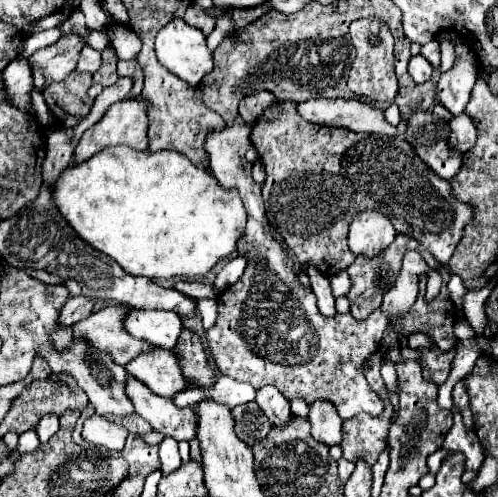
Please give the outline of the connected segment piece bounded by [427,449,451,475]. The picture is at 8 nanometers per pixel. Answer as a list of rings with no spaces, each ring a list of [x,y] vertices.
[[[439,449],[436,452],[430,454],[427,459],[429,472],[436,475],[441,467],[442,461],[448,455],[448,453],[451,453],[451,452],[446,451],[445,449]]]

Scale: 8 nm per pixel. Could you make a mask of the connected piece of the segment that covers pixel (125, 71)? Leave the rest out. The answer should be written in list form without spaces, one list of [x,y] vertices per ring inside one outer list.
[[[118,61],[118,75],[128,75],[134,81],[130,95],[140,95],[142,91],[142,69],[136,61]]]

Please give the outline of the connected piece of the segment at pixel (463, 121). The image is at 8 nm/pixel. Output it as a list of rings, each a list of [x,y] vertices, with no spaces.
[[[466,113],[452,117],[448,123],[448,139],[446,141],[448,141],[448,147],[452,151],[460,151],[460,153],[468,151],[476,141],[474,121]]]

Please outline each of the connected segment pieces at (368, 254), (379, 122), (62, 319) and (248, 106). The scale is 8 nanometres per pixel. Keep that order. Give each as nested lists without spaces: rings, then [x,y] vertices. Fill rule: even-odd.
[[[360,213],[350,223],[348,247],[352,255],[374,259],[394,241],[394,225],[380,213]]]
[[[308,99],[298,103],[298,113],[310,123],[326,127],[346,127],[350,131],[396,135],[396,127],[386,123],[380,109],[358,99]]]
[[[68,297],[66,305],[60,311],[58,323],[60,325],[74,325],[76,321],[88,317],[88,313],[92,313],[94,301],[90,297]]]
[[[272,93],[248,95],[240,101],[240,117],[246,123],[254,123],[272,105],[272,101],[276,101],[276,97],[272,97]]]

